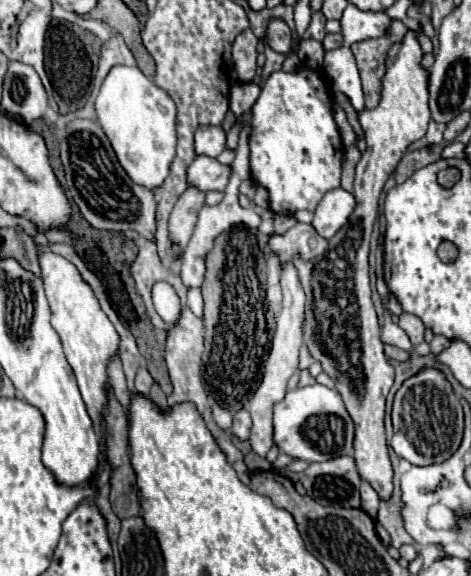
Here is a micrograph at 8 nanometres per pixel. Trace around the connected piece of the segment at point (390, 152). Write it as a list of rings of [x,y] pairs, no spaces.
[[[407,30],[405,38],[401,42],[395,42],[389,52],[387,52],[387,62],[385,62],[385,76],[383,76],[383,88],[381,88],[381,100],[375,108],[371,110],[361,110],[357,114],[359,124],[363,128],[363,136],[367,142],[367,150],[361,154],[361,160],[357,162],[355,170],[355,190],[353,196],[357,200],[357,206],[353,214],[349,216],[347,224],[329,240],[329,246],[325,248],[323,254],[309,262],[297,262],[299,278],[303,292],[307,296],[305,300],[305,320],[303,320],[303,344],[307,346],[309,354],[321,362],[323,372],[329,374],[337,390],[343,394],[343,402],[347,412],[351,414],[355,422],[355,462],[357,470],[363,480],[367,480],[381,498],[389,498],[393,492],[393,468],[387,452],[387,442],[385,442],[385,400],[387,394],[393,386],[393,366],[383,354],[383,342],[379,338],[379,322],[377,322],[377,312],[371,300],[371,282],[369,282],[369,242],[371,242],[371,232],[377,220],[377,206],[379,206],[379,196],[383,192],[383,186],[387,178],[393,174],[395,166],[399,164],[401,156],[409,148],[409,144],[421,140],[427,132],[427,124],[431,120],[431,110],[429,110],[429,70],[421,66],[423,60],[423,50],[417,40],[415,30]]]

